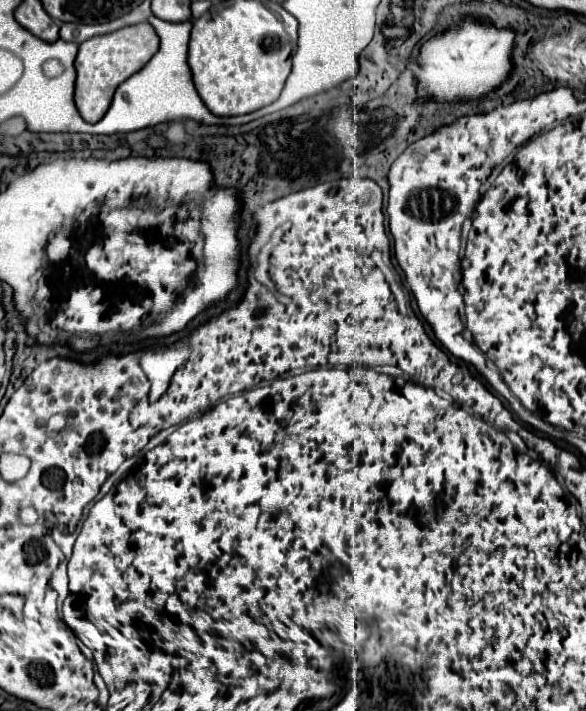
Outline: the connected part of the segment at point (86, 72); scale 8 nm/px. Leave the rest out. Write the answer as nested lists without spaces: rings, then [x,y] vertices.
[[[140,22],[106,36],[94,36],[80,44],[78,56],[74,62],[76,68],[76,90],[74,102],[80,116],[86,122],[98,122],[104,112],[108,110],[114,90],[132,74],[142,70],[142,66],[156,54],[158,50],[158,36],[148,22]]]

